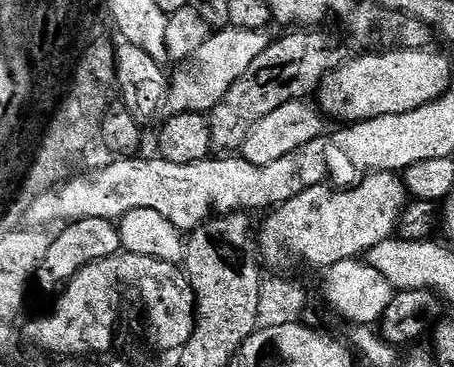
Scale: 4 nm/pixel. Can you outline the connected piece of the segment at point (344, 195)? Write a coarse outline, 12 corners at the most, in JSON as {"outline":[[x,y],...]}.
{"outline":[[398,173],[317,185],[257,234],[278,265],[329,267],[395,236]]}

